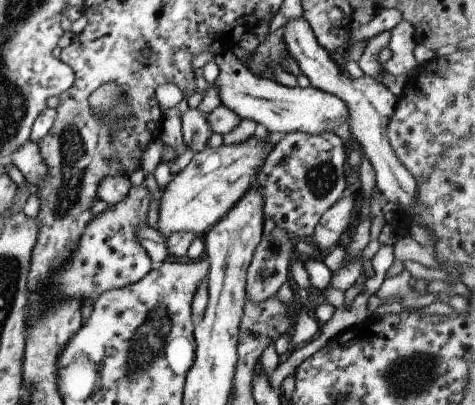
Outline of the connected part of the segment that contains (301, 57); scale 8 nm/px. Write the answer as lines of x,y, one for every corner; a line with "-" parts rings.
303,16
288,20
281,26
278,33
285,44
287,53
296,61
301,74
306,76
309,84
314,88
334,94
346,102
348,130
354,136
354,140
360,144
366,160
372,166
375,186
383,195
383,199
393,202
402,211
405,211
406,208
414,208
412,202
416,198
416,179
396,158
390,148
386,132
388,120
394,112
396,97
374,78
364,75
361,78
350,80
350,76
346,77
338,71
336,64
328,57
327,51
316,42
315,36

